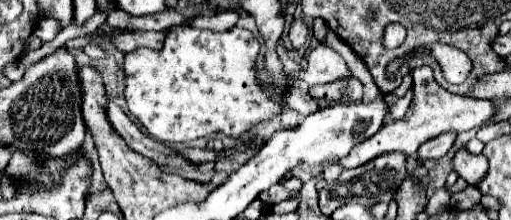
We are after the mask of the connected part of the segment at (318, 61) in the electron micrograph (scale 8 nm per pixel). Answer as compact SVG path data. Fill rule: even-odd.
M320 43L311 52L308 69L292 73L288 87L292 87L292 81L296 81L296 79L310 83L310 85L324 85L324 83L334 83L338 79L352 77L348 63L342 59L342 55L332 51L332 48L325 43Z

